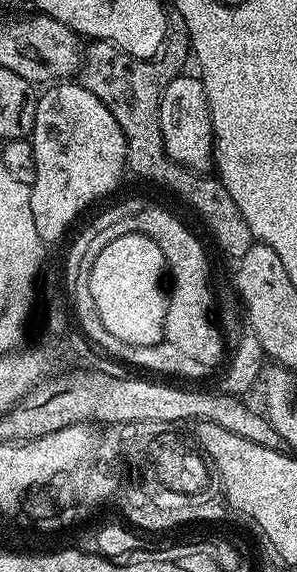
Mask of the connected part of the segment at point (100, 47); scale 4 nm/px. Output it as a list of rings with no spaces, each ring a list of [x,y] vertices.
[[[184,28],[169,35],[159,60],[149,58],[133,58],[110,42],[94,40],[85,47],[76,70],[76,78],[81,86],[88,88],[116,116],[116,124],[126,137],[126,165],[129,173],[175,194],[186,206],[191,206],[206,221],[208,229],[214,233],[218,246],[231,260],[237,260],[248,252],[252,245],[252,235],[240,208],[236,208],[236,200],[228,196],[228,188],[217,177],[207,176],[202,172],[187,170],[179,162],[173,162],[166,155],[164,140],[160,132],[160,100],[164,88],[173,78],[179,77],[186,66],[186,58],[191,57],[190,33]]]

